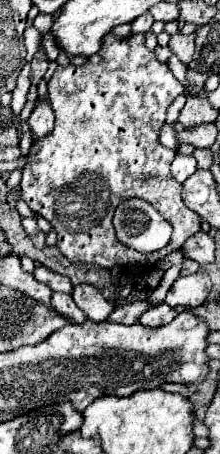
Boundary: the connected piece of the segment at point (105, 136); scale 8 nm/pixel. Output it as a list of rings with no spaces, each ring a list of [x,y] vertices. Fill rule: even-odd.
[[[132,34],[126,40],[106,36],[98,54],[90,56],[82,66],[58,66],[48,82],[48,98],[56,114],[56,126],[50,136],[32,144],[28,162],[22,170],[20,192],[22,200],[52,224],[58,234],[56,248],[70,262],[98,264],[104,268],[112,268],[114,264],[124,268],[130,264],[152,268],[160,258],[172,250],[180,250],[190,236],[202,230],[200,216],[182,202],[182,184],[178,184],[170,174],[170,164],[176,152],[164,148],[158,140],[168,106],[184,92],[184,84],[174,78],[168,64],[158,62],[154,52],[144,46],[142,34]],[[126,196],[140,196],[142,200],[148,200],[174,228],[170,242],[162,250],[150,254],[150,264],[148,254],[126,248],[114,234],[112,214]]]

